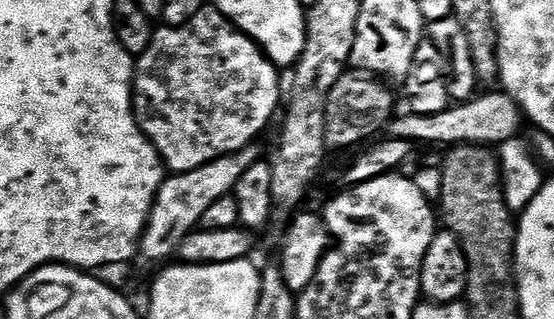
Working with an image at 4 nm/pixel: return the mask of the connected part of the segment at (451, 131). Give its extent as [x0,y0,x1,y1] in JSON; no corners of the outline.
[389,90,525,146]

